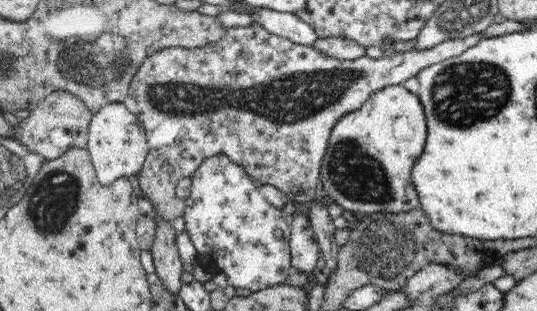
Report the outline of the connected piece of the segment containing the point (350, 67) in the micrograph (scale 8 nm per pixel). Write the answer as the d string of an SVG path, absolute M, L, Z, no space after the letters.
M255 23L251 26L229 28L222 39L212 44L207 44L204 47L184 48L171 46L155 51L155 53L151 53L151 55L145 57L145 61L141 63L138 71L135 72L124 101L127 110L135 115L141 126L143 126L149 146L149 153L143 165L141 165L139 173L136 173L139 186L141 187L140 191L143 197L150 201L153 207L152 211L156 213L156 217L171 222L184 215L186 206L184 199L177 197L175 194L175 187L177 187L179 180L184 177L192 177L204 159L216 155L225 155L230 160L235 161L235 163L239 164L261 186L274 185L277 189L281 189L281 191L284 191L286 194L301 195L309 190L320 188L320 173L322 170L323 158L327 151L327 146L329 145L330 133L340 117L361 107L372 94L375 94L380 89L387 88L391 85L403 86L409 79L417 78L416 75L421 72L422 69L442 62L443 60L449 60L450 57L460 56L470 47L477 45L483 38L487 38L486 33L481 32L468 35L461 39L442 41L435 47L431 47L431 49L395 52L393 56L384 55L379 59L369 58L365 55L353 61L341 61L334 57L327 56L326 53L315 49L314 46L309 47L308 45L297 44L285 37L279 37L278 35L269 33L263 26Z

